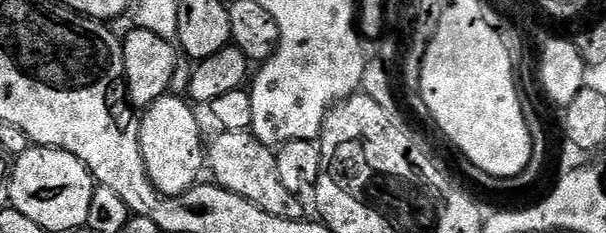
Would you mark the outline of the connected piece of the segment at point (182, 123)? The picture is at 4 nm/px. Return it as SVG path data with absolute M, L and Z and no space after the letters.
M178 94L161 96L152 102L149 108L141 113L142 120L137 121L140 150L144 158L144 166L148 170L148 178L166 196L179 196L184 194L195 184L199 183L201 172L204 172L204 140L202 144L202 128L198 125L198 116L193 112L189 99Z

